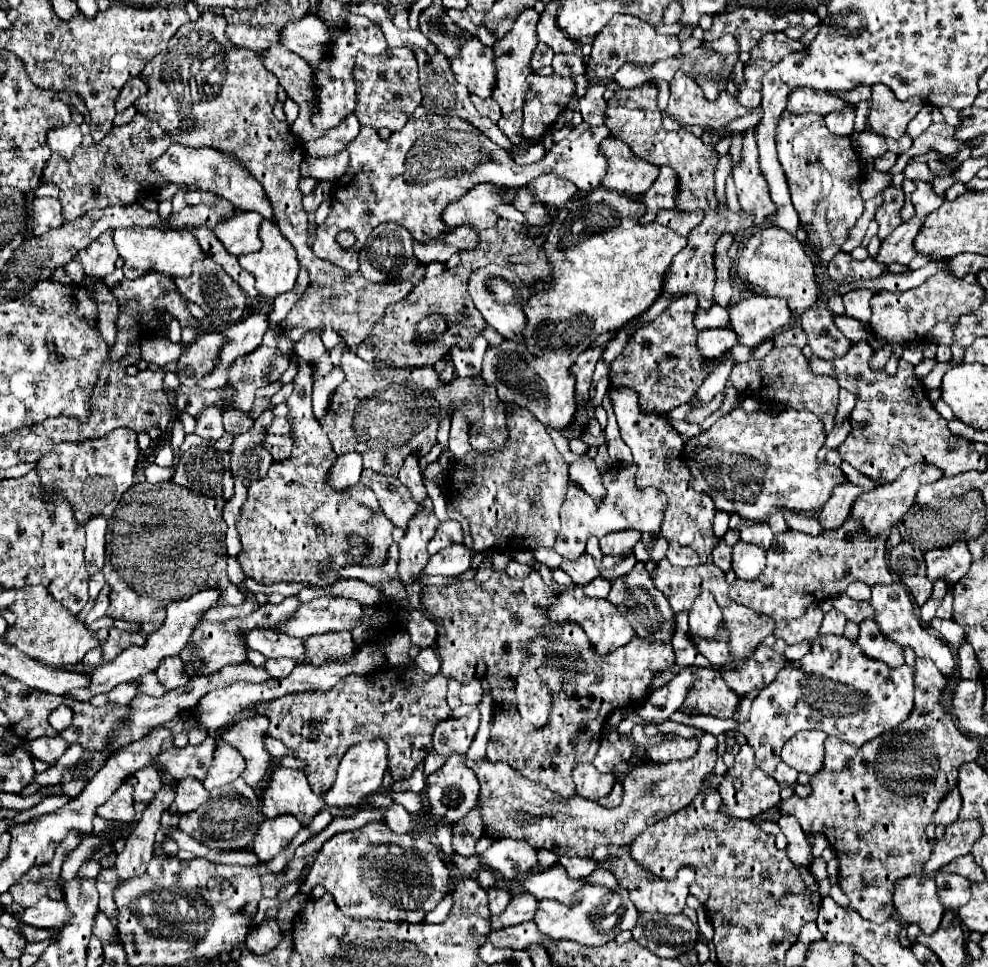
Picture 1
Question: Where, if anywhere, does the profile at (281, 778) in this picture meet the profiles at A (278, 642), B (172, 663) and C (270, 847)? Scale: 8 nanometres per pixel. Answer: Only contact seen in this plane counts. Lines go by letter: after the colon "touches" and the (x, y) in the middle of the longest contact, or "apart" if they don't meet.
A: apart
B: apart
C: touches (288, 813)

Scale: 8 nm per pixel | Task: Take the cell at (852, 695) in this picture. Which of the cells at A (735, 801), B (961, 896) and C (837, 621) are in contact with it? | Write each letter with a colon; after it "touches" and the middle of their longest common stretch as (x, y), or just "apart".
A: touches (757, 764)
B: apart
C: touches (831, 635)

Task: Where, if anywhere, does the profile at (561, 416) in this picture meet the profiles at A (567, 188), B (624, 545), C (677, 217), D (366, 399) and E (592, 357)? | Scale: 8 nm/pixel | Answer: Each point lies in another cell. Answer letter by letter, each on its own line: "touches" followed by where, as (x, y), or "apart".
A: touches (566, 202)
B: apart
C: touches (670, 229)
D: touches (496, 392)
E: touches (574, 374)

